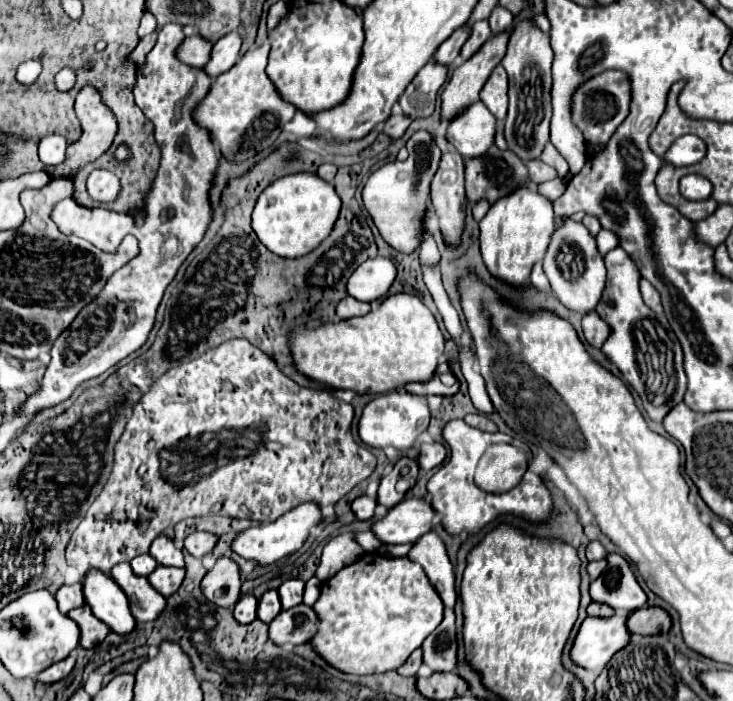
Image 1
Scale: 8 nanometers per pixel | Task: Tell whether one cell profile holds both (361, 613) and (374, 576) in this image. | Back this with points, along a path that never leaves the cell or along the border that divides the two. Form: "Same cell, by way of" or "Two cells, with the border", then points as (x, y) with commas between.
Same cell, by way of (371, 601)

